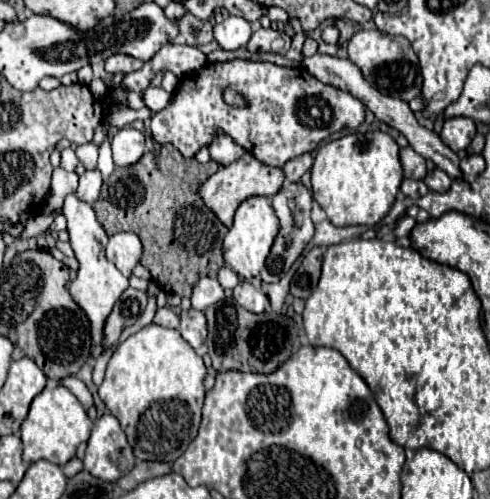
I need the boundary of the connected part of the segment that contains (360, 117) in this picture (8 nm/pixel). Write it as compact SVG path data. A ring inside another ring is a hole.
M233 59L227 63L205 63L203 69L193 71L181 77L177 91L173 93L171 105L151 117L151 133L153 139L161 145L171 143L181 151L183 157L195 157L199 147L209 145L213 141L213 129L223 129L229 137L233 137L245 151L255 153L255 157L273 167L283 167L289 157L297 157L301 153L311 153L317 145L329 139L333 133L341 129L355 129L365 121L365 105L353 97L349 91L341 91L333 85L325 85L317 81L305 67L279 67L273 63L261 61L241 61ZM235 85L235 91L247 99L247 107L231 107L223 101L223 91Z

